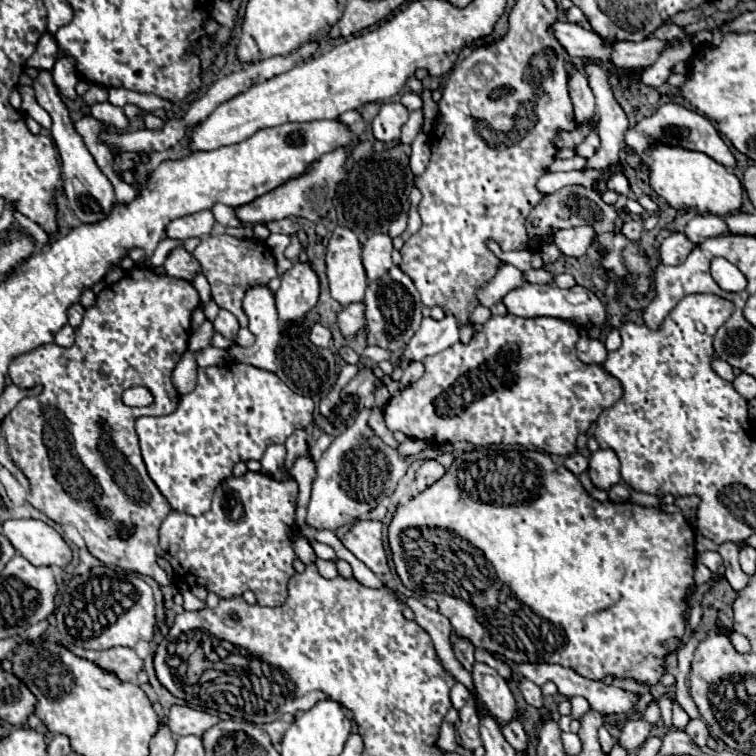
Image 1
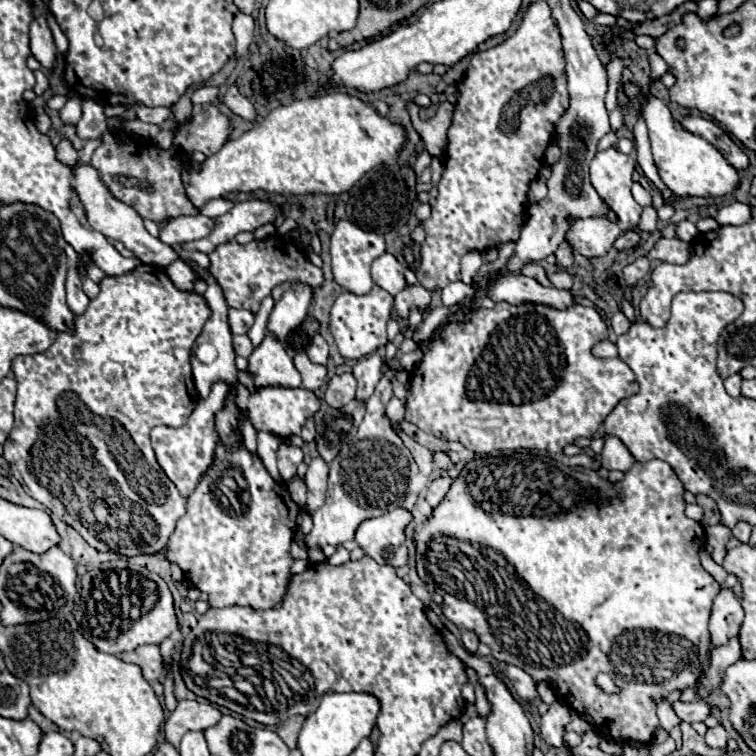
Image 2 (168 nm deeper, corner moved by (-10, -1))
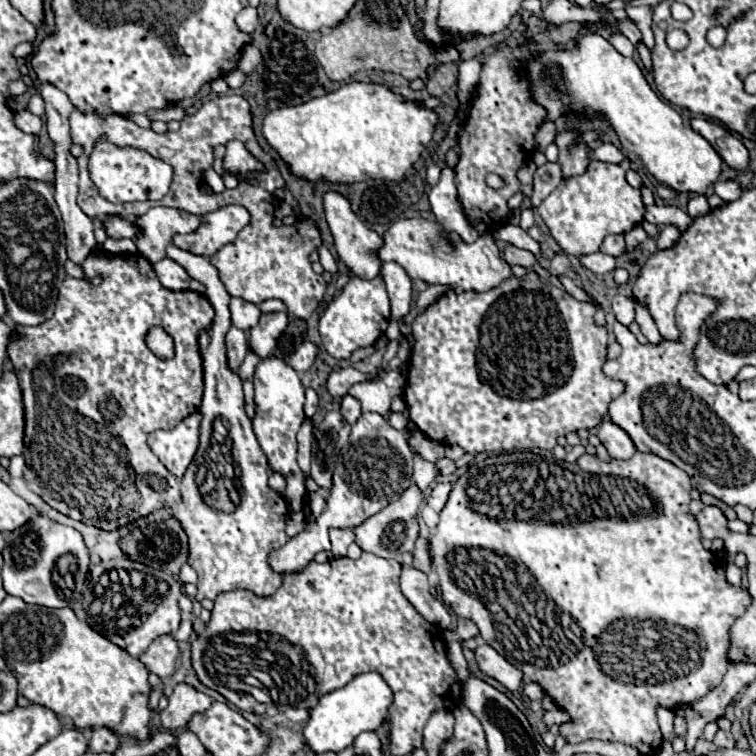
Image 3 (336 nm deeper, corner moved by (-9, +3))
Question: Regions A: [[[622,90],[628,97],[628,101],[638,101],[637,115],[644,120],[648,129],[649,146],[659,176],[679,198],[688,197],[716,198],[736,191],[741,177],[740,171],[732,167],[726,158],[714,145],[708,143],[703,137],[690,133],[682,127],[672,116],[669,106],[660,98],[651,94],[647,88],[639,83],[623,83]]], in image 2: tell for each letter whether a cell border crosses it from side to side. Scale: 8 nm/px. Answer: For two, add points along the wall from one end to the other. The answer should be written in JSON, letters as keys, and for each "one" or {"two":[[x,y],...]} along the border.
{"A":"one"}

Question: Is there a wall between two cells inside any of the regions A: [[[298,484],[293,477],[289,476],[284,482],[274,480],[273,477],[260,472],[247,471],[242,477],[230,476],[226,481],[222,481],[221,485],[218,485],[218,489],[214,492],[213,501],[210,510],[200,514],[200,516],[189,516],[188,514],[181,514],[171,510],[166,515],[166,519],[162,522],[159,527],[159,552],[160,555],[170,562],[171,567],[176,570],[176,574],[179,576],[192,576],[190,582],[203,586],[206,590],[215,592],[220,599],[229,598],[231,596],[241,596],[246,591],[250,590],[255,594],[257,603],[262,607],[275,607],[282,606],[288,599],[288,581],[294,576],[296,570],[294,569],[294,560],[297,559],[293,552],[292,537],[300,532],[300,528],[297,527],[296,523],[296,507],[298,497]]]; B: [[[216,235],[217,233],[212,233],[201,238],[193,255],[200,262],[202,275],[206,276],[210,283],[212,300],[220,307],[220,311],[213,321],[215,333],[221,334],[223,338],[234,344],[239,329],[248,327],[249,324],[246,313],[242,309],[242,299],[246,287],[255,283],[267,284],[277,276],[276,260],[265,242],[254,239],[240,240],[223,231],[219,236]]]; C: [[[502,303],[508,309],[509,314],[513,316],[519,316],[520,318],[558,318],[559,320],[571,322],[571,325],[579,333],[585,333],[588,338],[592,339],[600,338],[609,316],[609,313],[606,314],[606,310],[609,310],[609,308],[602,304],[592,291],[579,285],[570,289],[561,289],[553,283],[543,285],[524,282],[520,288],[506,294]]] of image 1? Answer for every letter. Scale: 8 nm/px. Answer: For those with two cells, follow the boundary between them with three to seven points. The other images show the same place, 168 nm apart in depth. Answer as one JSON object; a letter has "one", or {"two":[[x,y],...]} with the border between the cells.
{"A":"one","B":{"two":[[220,309],[227,309],[241,326]]},"C":"one"}

